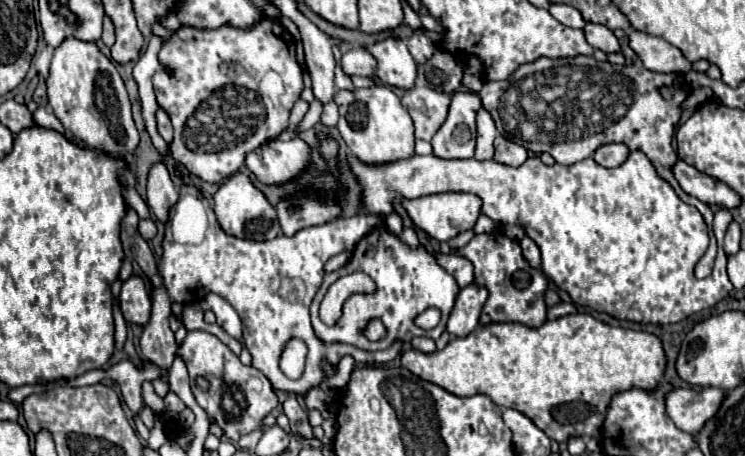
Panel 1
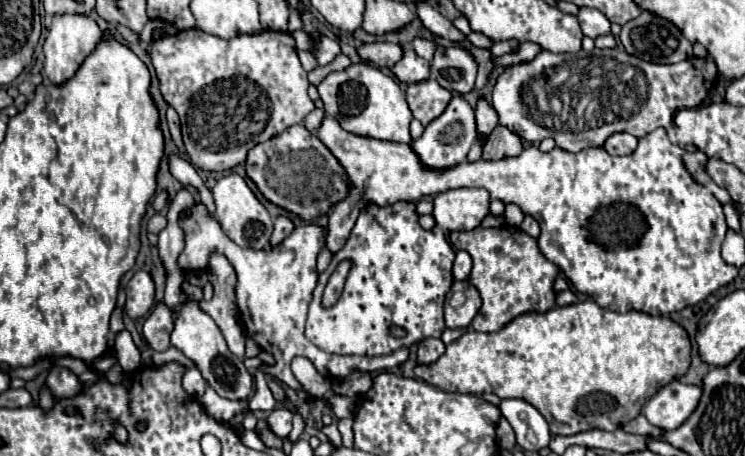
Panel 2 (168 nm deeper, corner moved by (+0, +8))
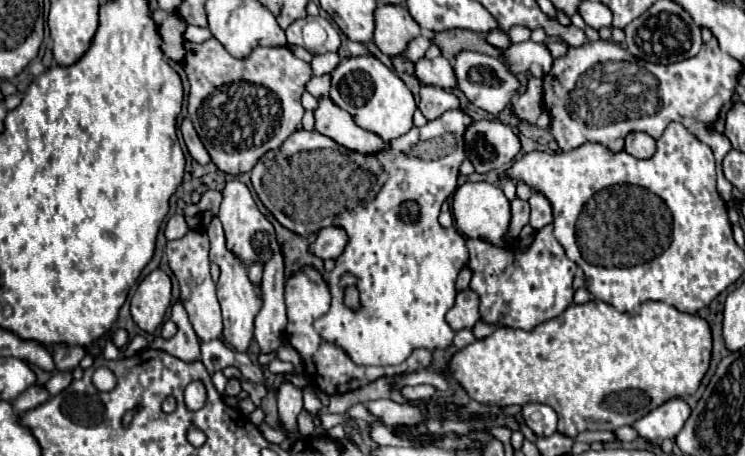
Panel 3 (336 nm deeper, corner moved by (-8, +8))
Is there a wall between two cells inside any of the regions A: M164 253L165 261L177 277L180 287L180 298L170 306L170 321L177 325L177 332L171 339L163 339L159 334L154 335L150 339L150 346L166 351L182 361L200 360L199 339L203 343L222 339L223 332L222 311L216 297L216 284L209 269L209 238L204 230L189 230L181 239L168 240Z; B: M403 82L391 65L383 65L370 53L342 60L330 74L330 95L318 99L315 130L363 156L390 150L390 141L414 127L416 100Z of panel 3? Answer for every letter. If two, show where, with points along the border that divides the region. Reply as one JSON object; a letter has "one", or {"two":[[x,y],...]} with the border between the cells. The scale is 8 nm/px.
{"A":{"two":[[180,297],[194,333],[199,338]]},"B":{"two":[[328,95],[359,126],[389,141]]}}

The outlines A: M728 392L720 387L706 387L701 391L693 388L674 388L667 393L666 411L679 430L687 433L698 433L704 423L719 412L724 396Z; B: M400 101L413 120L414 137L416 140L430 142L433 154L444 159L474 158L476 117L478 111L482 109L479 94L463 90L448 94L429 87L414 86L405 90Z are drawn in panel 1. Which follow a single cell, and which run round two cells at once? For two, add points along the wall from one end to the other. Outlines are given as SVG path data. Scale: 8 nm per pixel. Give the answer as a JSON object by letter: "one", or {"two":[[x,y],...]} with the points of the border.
{"A":"one","B":{"two":[[451,94],[446,118],[432,136],[431,141]]}}

